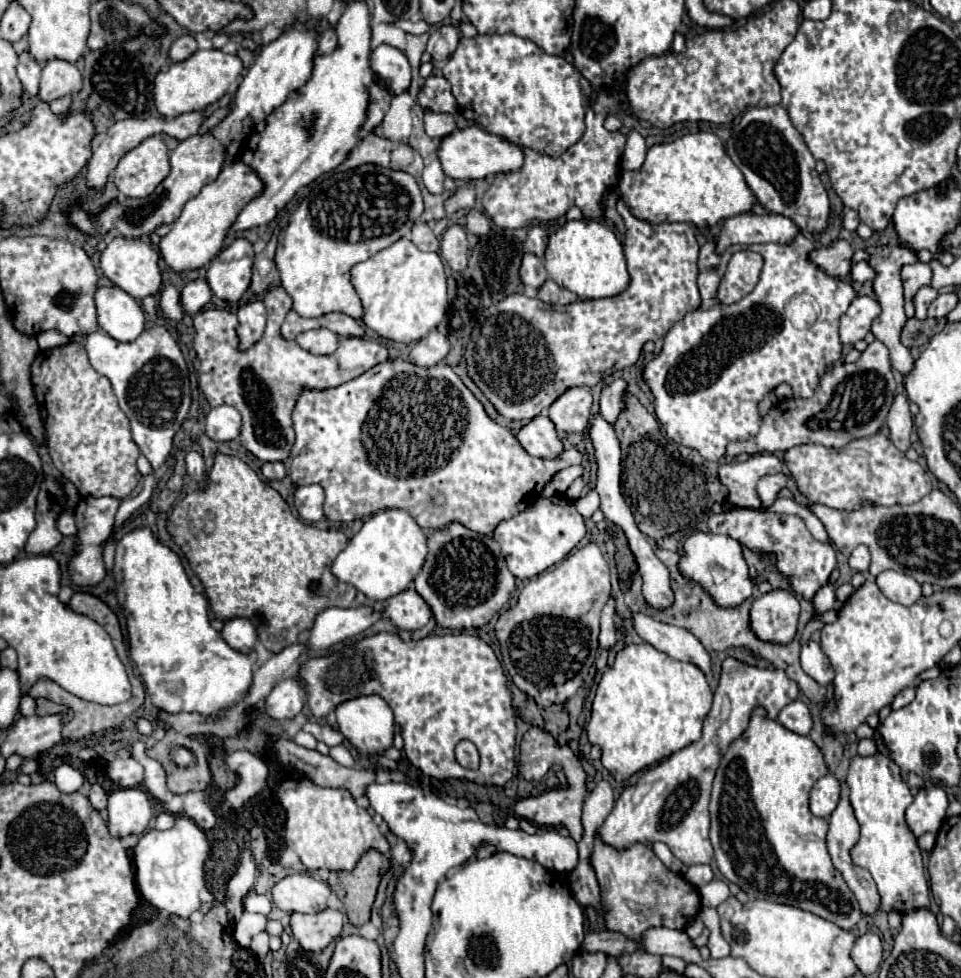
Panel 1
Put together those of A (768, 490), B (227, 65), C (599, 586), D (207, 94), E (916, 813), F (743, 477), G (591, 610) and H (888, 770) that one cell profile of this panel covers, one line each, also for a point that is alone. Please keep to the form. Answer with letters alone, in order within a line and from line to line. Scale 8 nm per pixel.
A
B D
C G
E
F
H

